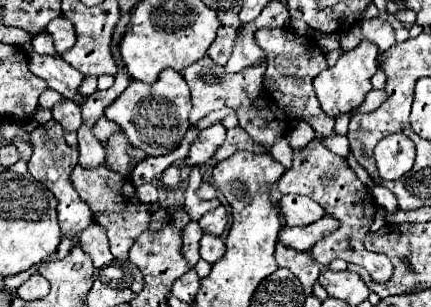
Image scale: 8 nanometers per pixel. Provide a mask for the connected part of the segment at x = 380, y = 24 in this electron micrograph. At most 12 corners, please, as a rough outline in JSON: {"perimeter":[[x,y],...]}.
{"perimeter":[[379,17],[369,19],[369,37],[380,51],[395,45],[395,29]]}

